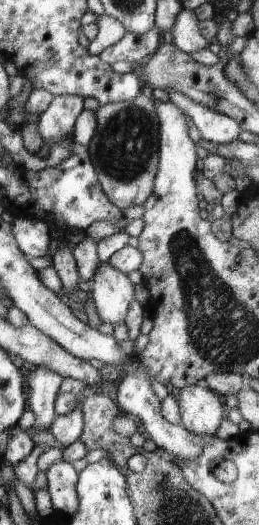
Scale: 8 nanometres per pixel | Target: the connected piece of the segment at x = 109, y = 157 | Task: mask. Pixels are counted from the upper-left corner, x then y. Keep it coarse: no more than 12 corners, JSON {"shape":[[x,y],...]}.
{"shape":[[142,91],[100,105],[87,149],[120,210],[143,205],[159,165],[159,120]]}

